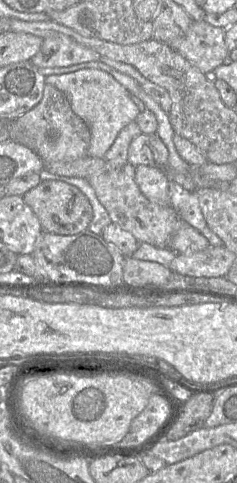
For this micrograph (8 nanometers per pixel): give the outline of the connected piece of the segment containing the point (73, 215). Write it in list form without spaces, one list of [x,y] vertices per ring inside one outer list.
[[[41,181],[22,196],[38,218],[43,231],[57,235],[75,235],[85,231],[93,216],[87,197],[75,186],[63,181]]]

